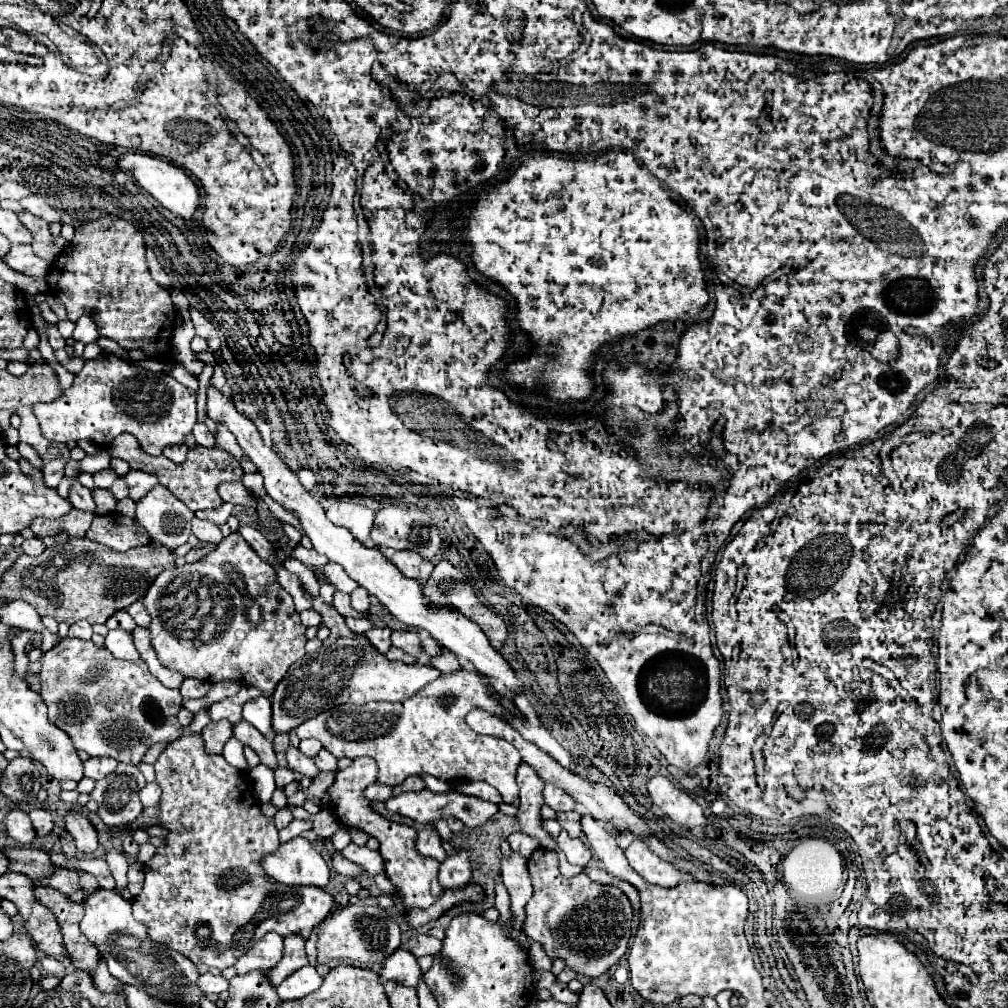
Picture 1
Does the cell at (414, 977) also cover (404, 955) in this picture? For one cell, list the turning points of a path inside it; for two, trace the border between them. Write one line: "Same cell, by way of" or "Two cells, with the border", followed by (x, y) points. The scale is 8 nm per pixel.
Same cell, by way of (408, 966)

